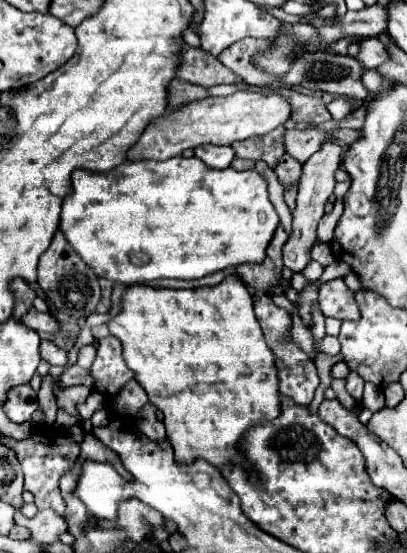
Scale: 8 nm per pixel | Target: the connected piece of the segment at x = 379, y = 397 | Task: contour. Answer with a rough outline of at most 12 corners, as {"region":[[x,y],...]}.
{"region":[[365,383],[363,405],[377,411],[385,397],[377,385]]}

